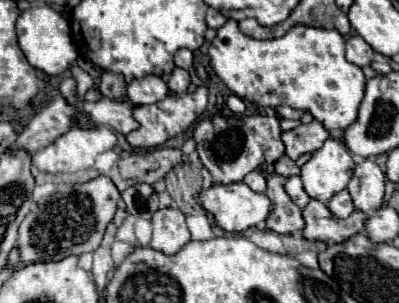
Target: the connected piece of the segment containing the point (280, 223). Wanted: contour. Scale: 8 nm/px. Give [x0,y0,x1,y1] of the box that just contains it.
[266,174,304,234]

